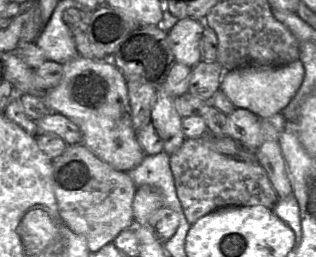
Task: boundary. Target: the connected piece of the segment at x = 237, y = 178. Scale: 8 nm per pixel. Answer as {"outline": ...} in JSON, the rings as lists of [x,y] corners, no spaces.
{"outline":[[[205,135],[186,138],[181,147],[170,155],[177,197],[190,224],[202,216],[227,206],[262,205],[274,208],[278,195],[259,162],[249,163],[230,158],[208,146]]]}

